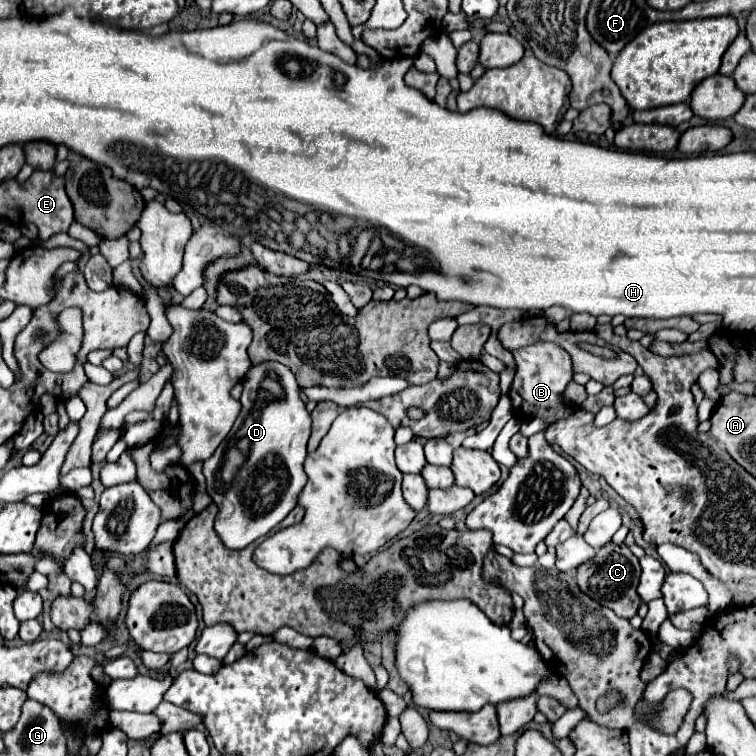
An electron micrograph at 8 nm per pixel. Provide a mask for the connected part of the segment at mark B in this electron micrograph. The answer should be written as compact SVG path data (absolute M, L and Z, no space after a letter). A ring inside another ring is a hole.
M539 342L539 344L515 350L513 356L517 360L517 374L509 390L509 398L515 412L529 412L531 416L543 418L547 427L557 422L559 418L571 416L573 408L563 402L563 390L573 378L569 352L563 352L563 348L557 344Z

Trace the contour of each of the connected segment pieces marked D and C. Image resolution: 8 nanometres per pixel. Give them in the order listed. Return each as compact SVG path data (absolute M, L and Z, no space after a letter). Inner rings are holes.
M267 362L259 366L251 366L243 380L243 396L241 396L241 412L231 428L229 436L221 442L215 454L203 462L203 476L207 480L207 494L219 506L219 514L215 516L213 528L221 538L223 546L229 550L241 550L253 540L267 536L295 506L297 496L307 484L307 476L303 472L303 462L307 456L307 442L311 436L311 414L307 412L295 376L283 364Z
M609 542L603 548L599 548L595 558L577 568L579 588L587 596L593 596L593 600L597 600L599 604L611 608L621 618L633 618L637 614L637 608L641 604L641 598L637 594L639 576L641 576L639 560L631 554L631 550L625 544L615 544L615 542Z

